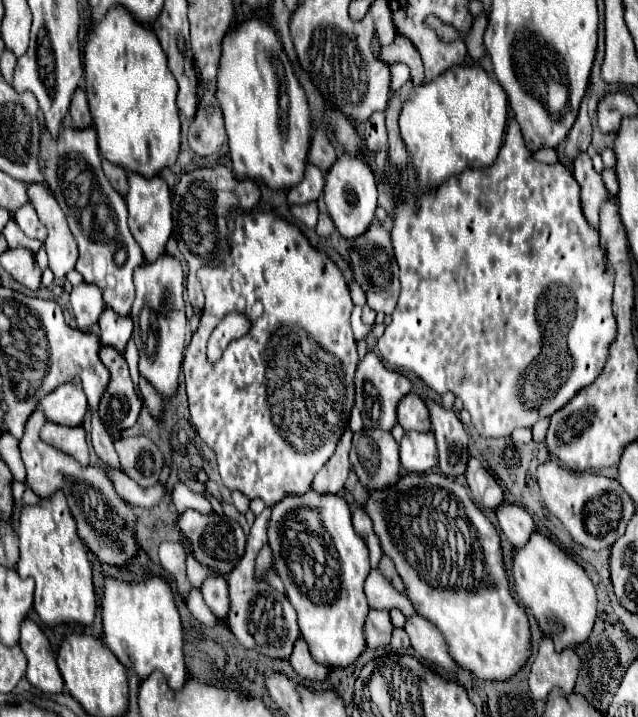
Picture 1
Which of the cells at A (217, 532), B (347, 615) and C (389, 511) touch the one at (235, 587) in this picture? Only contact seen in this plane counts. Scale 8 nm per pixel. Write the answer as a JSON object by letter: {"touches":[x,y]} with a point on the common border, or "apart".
{"A":{"touches":[241,557]},"B":{"touches":[296,614]},"C":"apart"}

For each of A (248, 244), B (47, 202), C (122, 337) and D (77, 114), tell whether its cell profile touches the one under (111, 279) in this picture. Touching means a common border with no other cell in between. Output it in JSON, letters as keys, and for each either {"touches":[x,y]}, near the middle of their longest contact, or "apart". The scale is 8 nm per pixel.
{"A":"apart","B":{"touches":[68,225]},"C":{"touches":[116,312]},"D":{"touches":[82,128]}}

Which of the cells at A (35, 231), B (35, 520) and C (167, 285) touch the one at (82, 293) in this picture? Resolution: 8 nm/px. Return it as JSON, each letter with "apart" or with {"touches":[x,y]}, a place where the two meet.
{"A":"apart","B":"apart","C":"apart"}

